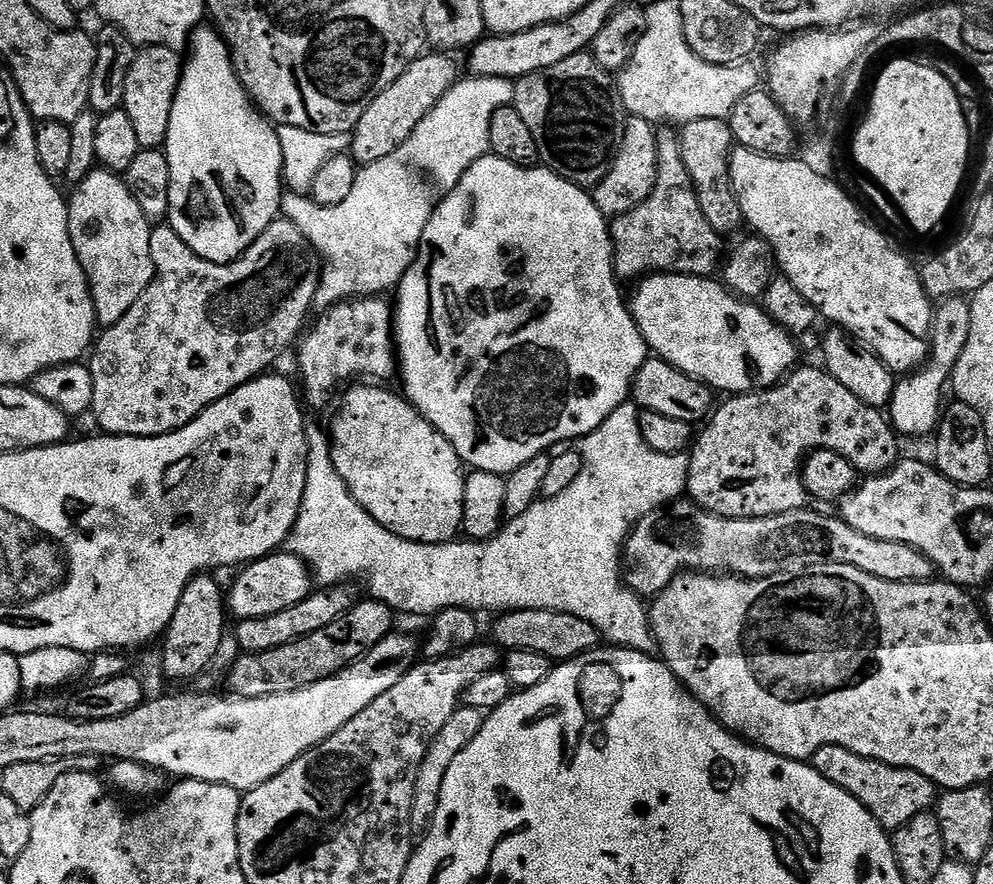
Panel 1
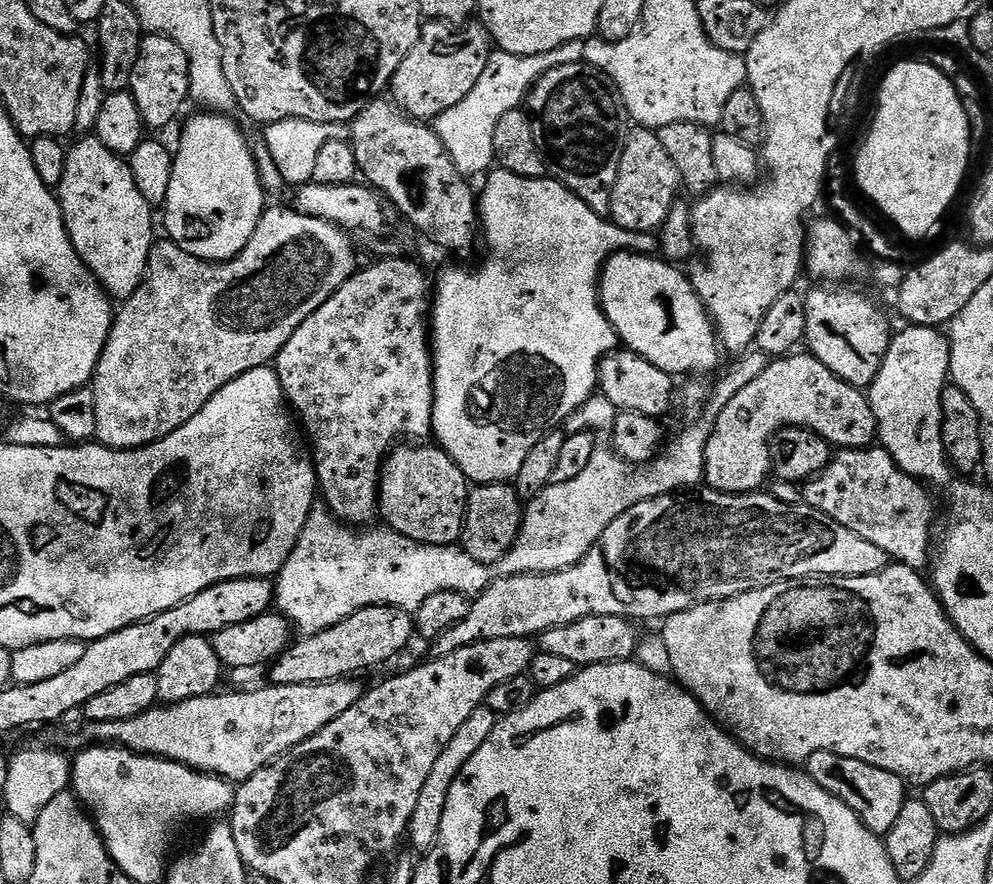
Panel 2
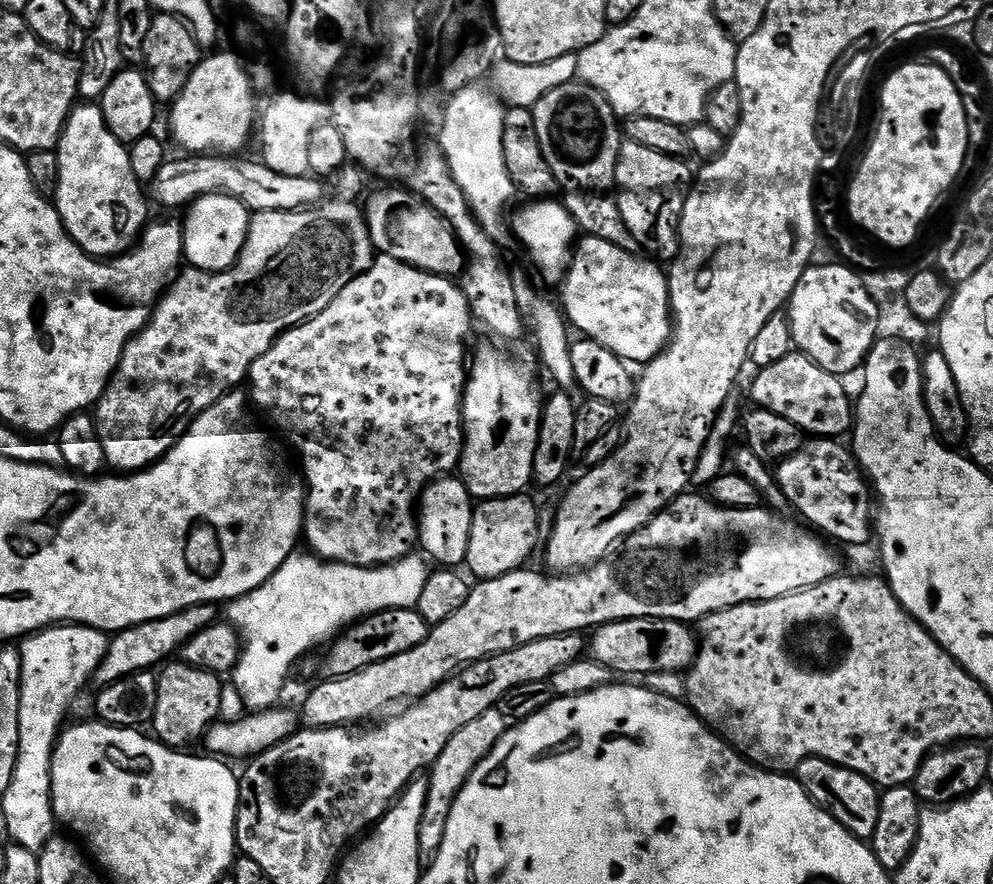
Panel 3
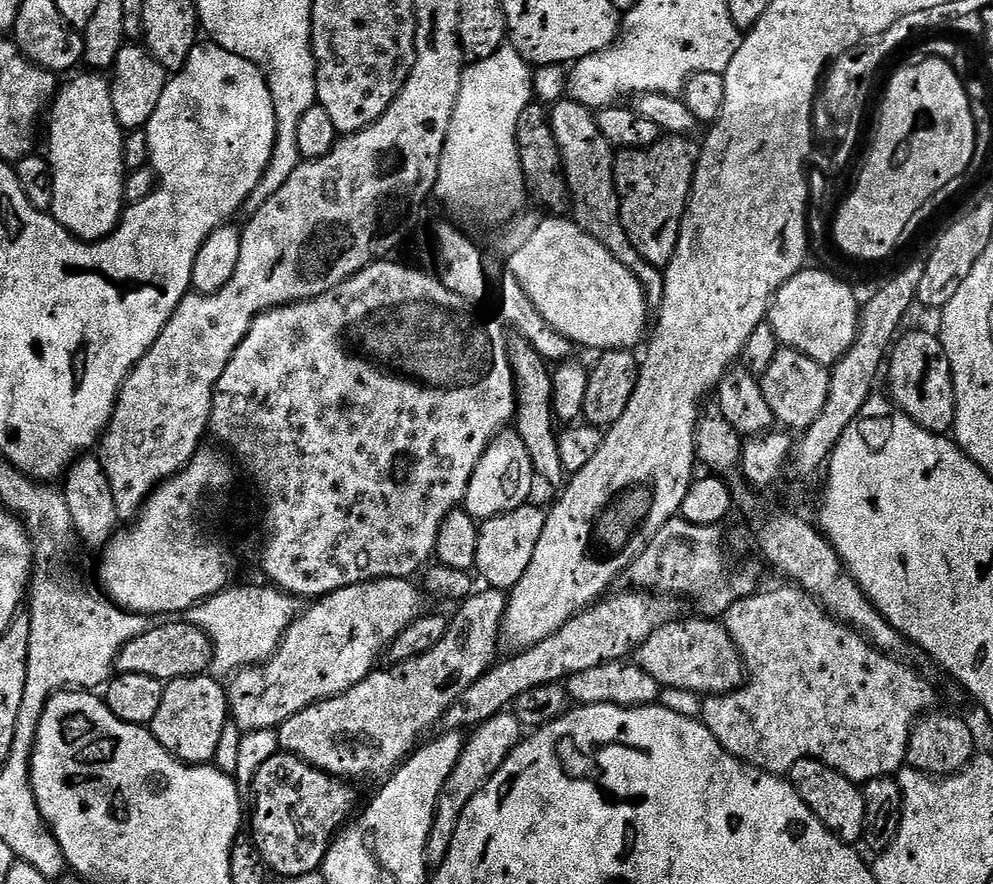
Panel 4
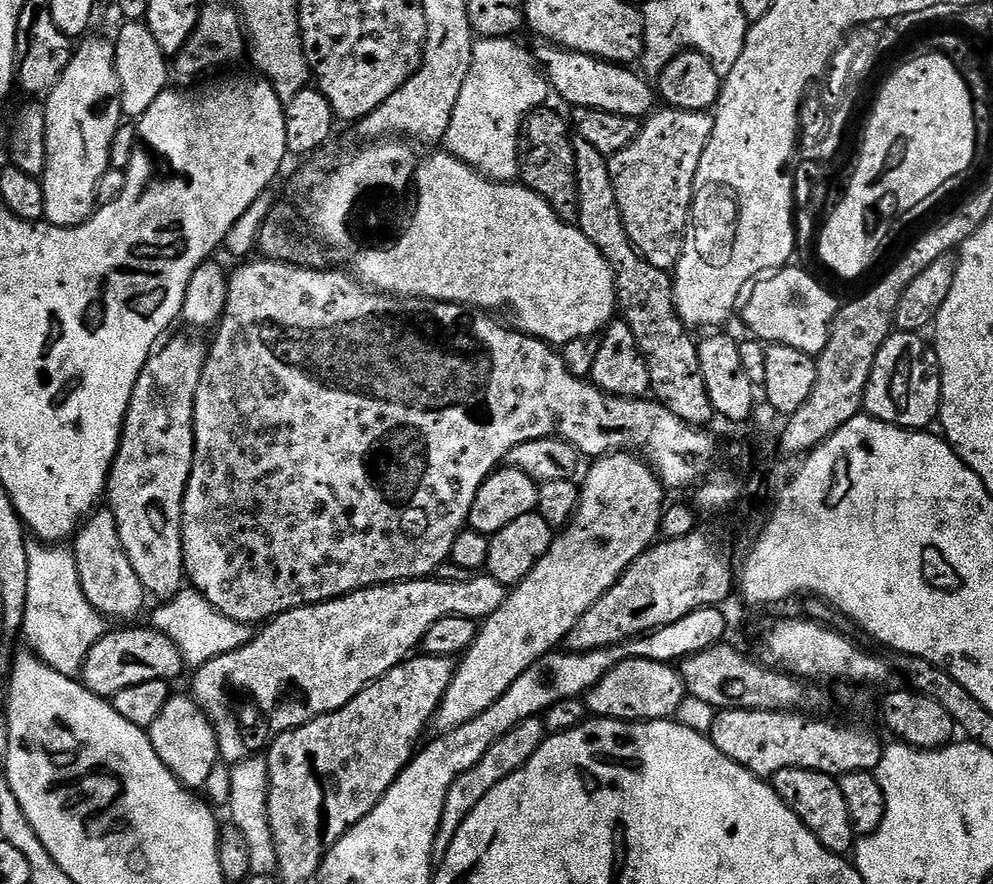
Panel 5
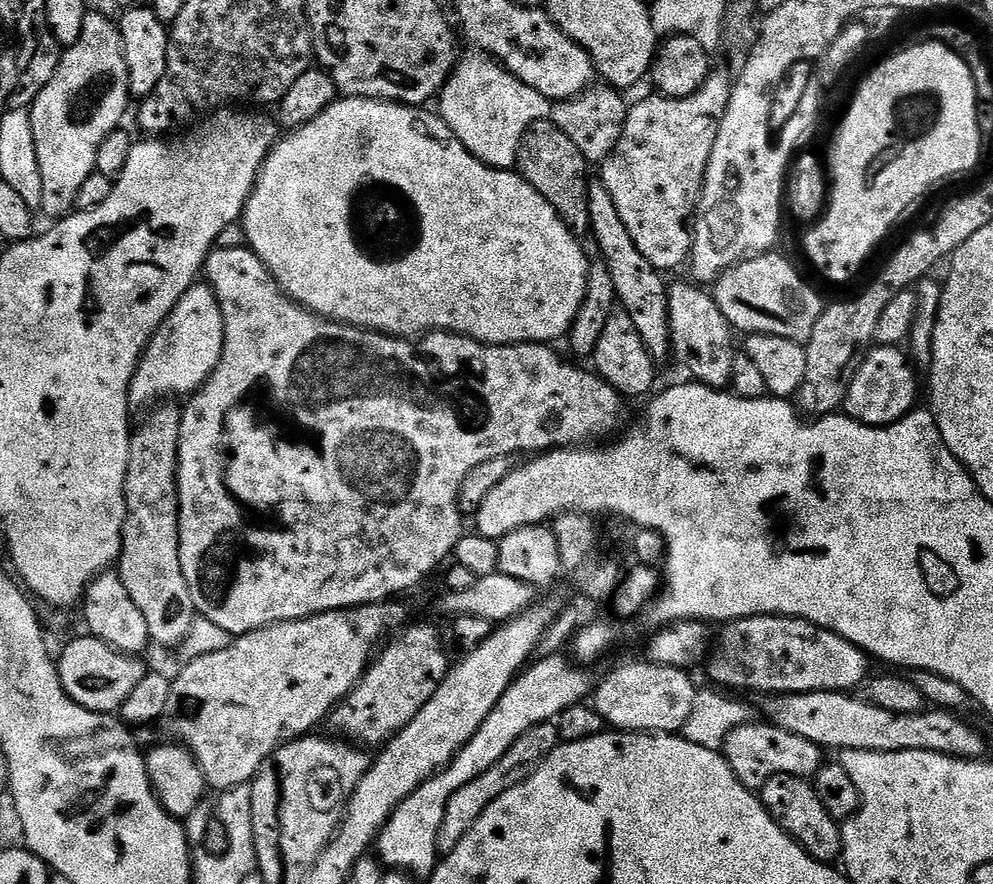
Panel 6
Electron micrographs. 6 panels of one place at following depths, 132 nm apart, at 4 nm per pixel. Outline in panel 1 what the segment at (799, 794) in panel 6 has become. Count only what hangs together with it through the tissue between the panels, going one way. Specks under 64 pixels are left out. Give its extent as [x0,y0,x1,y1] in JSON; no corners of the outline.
[810,746,938,830]

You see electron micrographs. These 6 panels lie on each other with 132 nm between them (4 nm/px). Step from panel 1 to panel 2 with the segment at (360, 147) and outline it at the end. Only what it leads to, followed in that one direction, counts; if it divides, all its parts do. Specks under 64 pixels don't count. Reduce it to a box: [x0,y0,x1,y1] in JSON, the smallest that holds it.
[391,20,490,122]

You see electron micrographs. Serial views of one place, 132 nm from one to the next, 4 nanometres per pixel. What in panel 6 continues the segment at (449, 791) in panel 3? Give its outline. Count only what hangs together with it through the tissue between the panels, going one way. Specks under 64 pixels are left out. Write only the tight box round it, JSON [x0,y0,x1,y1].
[437,722,561,854]

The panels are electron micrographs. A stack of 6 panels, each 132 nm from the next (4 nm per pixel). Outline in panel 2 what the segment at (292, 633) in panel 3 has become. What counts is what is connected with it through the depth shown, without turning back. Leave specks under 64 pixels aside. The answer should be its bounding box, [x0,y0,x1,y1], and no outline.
[275,510,494,636]

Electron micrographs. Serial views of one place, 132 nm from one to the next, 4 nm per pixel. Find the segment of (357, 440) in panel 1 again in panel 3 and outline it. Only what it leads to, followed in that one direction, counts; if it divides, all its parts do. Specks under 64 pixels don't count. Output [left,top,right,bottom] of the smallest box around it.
[418,478,474,568]

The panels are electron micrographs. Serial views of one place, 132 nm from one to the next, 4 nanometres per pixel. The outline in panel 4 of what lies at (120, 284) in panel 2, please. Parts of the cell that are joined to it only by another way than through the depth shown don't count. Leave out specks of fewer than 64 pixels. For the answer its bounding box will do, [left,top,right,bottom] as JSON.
[46,74,126,240]

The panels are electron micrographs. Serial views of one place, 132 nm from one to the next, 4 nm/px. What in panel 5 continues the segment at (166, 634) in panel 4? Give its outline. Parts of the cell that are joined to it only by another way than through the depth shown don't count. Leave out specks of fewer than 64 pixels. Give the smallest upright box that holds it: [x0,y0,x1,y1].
[82,626,186,698]

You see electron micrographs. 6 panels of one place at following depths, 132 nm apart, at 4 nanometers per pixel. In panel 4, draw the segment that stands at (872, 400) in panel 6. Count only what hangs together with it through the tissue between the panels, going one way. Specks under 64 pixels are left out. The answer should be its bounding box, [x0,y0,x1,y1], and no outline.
[886,332,956,433]

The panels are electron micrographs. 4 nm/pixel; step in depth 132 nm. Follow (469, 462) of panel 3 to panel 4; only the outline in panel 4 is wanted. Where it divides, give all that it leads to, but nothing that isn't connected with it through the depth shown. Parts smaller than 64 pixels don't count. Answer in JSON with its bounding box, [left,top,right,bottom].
[462,430,534,522]

